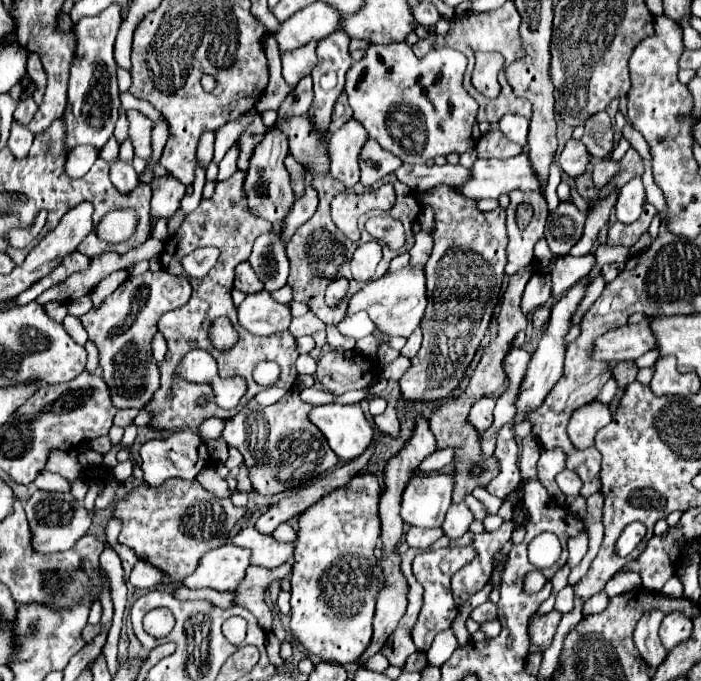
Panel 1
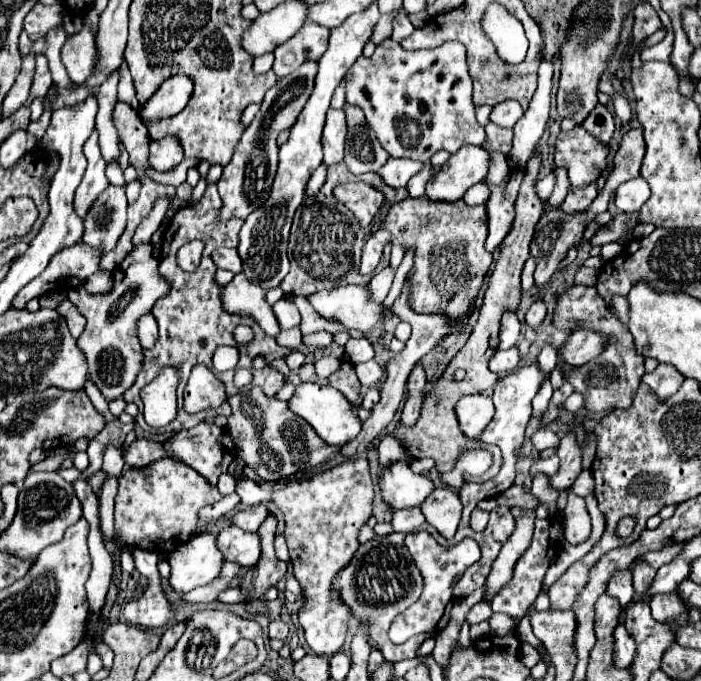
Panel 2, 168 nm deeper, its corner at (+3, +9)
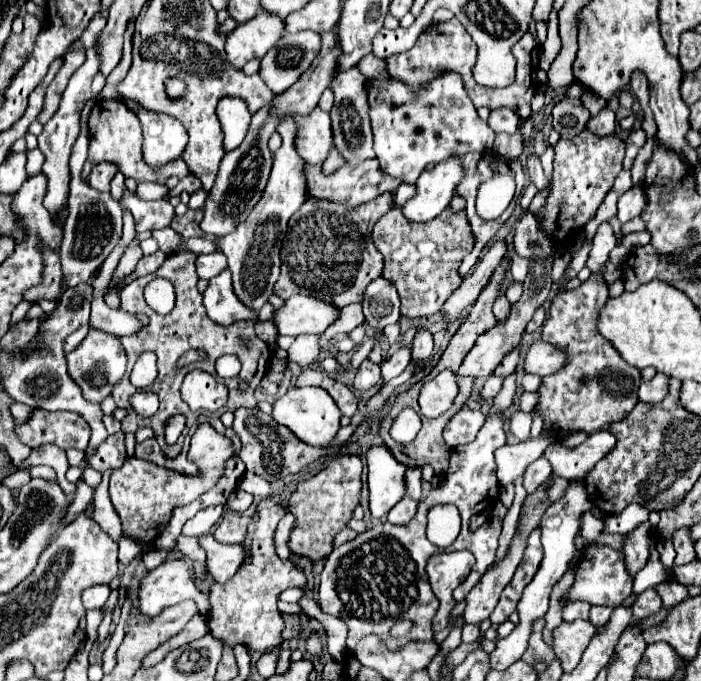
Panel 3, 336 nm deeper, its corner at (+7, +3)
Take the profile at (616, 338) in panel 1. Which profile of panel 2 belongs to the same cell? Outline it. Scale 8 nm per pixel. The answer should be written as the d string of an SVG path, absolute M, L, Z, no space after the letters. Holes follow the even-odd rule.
M578 329L568 335L564 345L560 347L560 355L562 355L564 365L580 367L580 365L592 361L594 357L598 357L602 353L604 345L606 345L604 335L600 335L596 331Z

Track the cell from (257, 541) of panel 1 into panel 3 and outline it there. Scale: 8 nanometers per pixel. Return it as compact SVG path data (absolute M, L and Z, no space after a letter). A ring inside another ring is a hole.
M202 535L200 545L206 549L208 555L208 573L214 577L216 583L224 583L232 579L232 575L240 569L246 559L244 545L234 543L218 543L212 535Z

